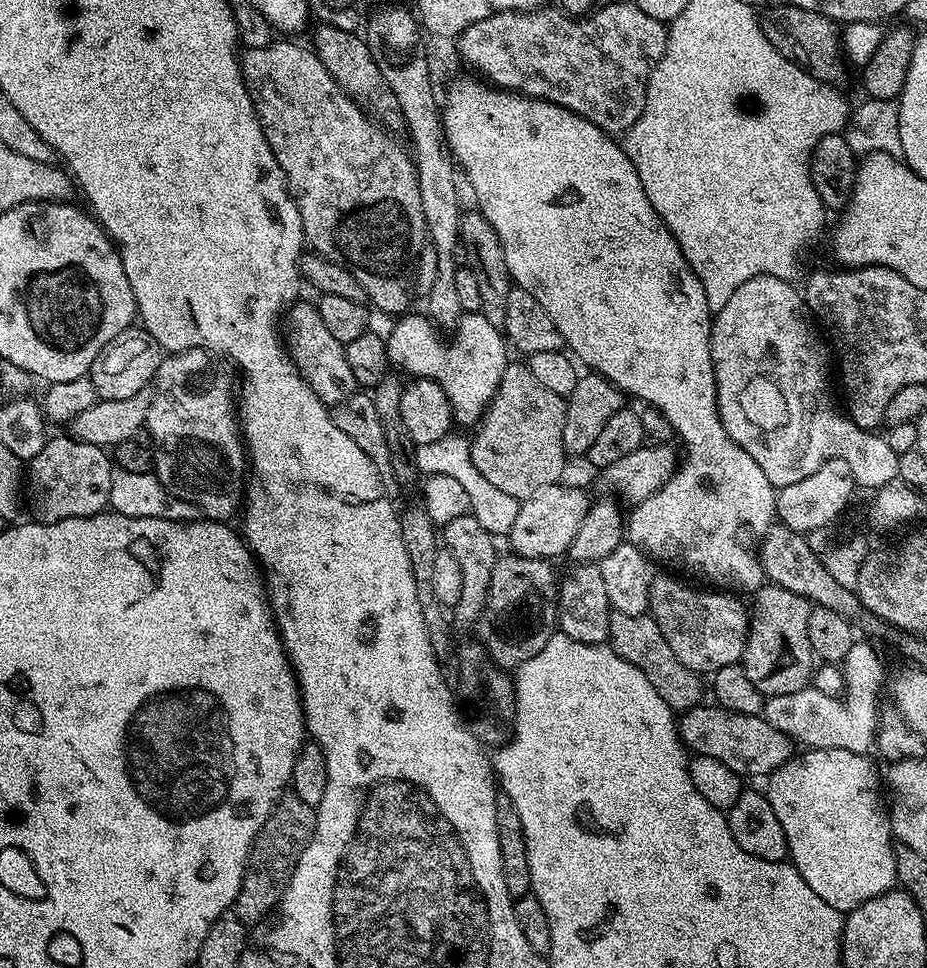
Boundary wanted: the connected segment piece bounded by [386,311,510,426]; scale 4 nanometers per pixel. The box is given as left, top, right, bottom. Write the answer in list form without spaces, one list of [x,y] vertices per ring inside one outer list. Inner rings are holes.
[[[483,311],[464,312],[451,333],[452,341],[448,341],[440,337],[443,335],[427,315],[412,315],[401,315],[397,319],[400,321],[386,332],[389,365],[397,364],[401,373],[409,372],[409,377],[438,382],[450,402],[452,419],[457,425],[479,424],[498,390],[502,370],[510,362],[510,348],[503,331],[495,328]]]

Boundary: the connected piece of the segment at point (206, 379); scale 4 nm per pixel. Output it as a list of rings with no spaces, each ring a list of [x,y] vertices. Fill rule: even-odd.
[[[197,346],[186,352],[173,352],[161,359],[156,378],[150,385],[146,431],[152,440],[154,474],[169,497],[194,502],[207,519],[231,521],[246,495],[246,469],[249,467],[240,431],[238,408],[234,403],[234,384],[224,372],[208,376],[209,353]]]

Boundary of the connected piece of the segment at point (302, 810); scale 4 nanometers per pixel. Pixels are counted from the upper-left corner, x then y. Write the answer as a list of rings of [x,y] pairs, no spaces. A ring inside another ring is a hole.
[[[288,790],[276,802],[270,818],[258,830],[248,855],[248,865],[244,868],[244,881],[236,895],[234,915],[245,926],[263,924],[276,911],[282,894],[286,894],[286,886],[290,886],[290,878],[298,866],[298,858],[302,858],[302,850],[310,846],[310,838],[314,838],[316,829],[316,808],[302,802],[295,792]]]

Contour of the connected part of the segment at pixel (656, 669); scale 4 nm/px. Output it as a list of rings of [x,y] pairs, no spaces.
[[[612,612],[607,643],[622,658],[626,658],[630,666],[638,666],[638,670],[650,678],[650,686],[654,686],[654,690],[658,690],[658,694],[662,694],[665,702],[677,713],[683,714],[701,703],[700,695],[706,692],[705,685],[704,688],[700,685],[701,677],[678,662],[678,654],[670,650],[670,642],[666,642],[664,631],[651,614],[635,616]]]

